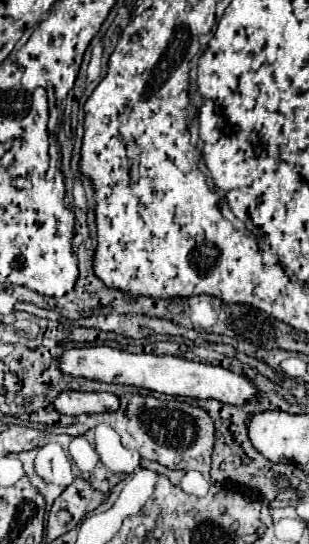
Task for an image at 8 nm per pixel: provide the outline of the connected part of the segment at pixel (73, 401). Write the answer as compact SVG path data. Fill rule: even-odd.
M67 391L61 393L53 401L55 409L65 415L91 415L91 413L105 413L117 411L119 397L115 393L83 393L83 391Z

